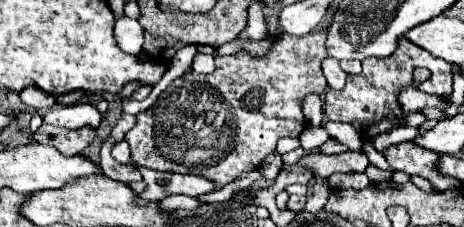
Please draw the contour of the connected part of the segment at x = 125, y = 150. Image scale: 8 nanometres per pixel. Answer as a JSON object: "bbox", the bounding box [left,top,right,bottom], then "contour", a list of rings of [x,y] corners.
{"bbox":[111,140,131,166],"contour":[[[123,140],[123,142],[119,142],[119,144],[115,144],[115,148],[113,148],[111,156],[113,156],[119,164],[125,164],[125,166],[129,166],[129,164],[131,164],[129,146],[127,146],[127,142],[125,142],[125,140]]]}

